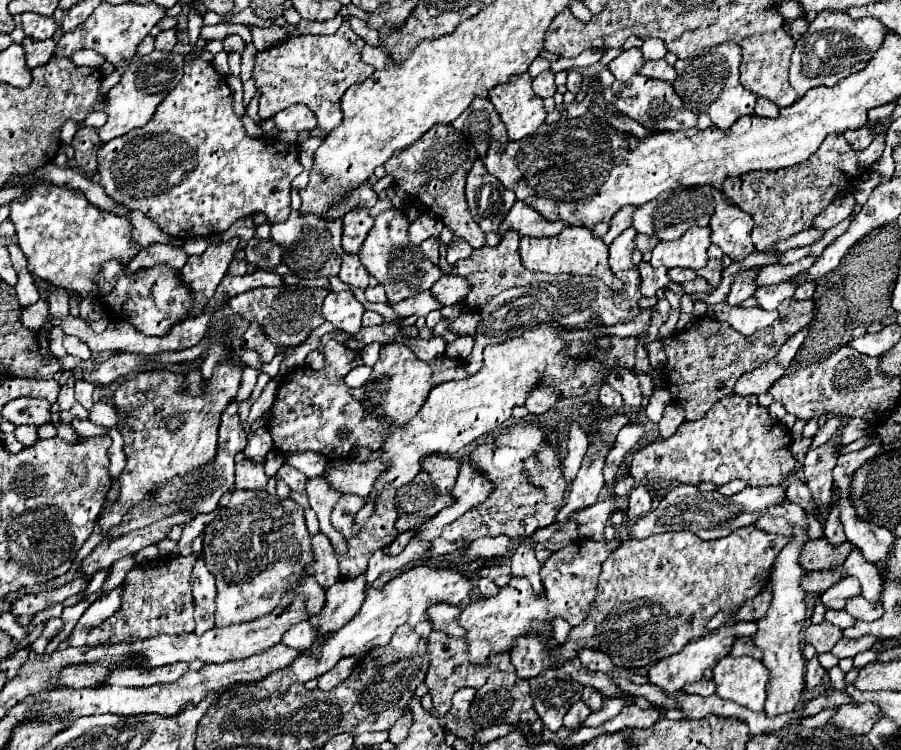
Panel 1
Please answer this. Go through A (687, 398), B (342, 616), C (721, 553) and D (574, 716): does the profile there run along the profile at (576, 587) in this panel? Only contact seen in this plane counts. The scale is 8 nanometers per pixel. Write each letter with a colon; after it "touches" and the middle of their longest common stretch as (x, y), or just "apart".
A: apart
B: apart
C: touches (597, 585)
D: apart

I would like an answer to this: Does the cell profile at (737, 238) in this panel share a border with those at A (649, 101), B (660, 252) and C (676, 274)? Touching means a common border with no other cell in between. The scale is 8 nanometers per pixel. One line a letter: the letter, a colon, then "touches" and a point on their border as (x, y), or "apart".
A: apart
B: touches (710, 234)
C: apart

